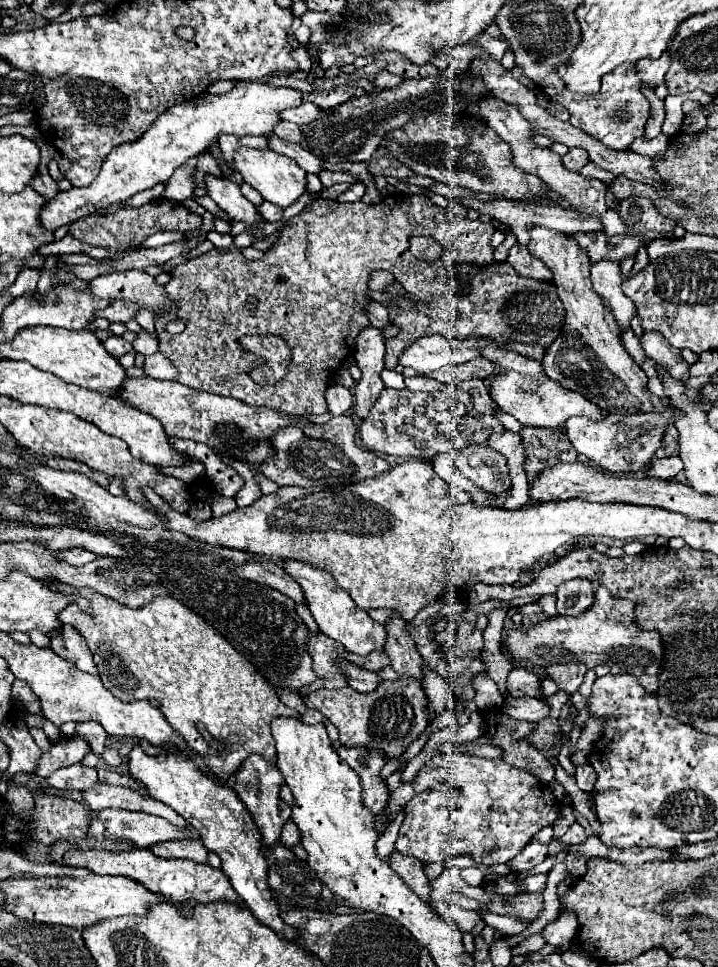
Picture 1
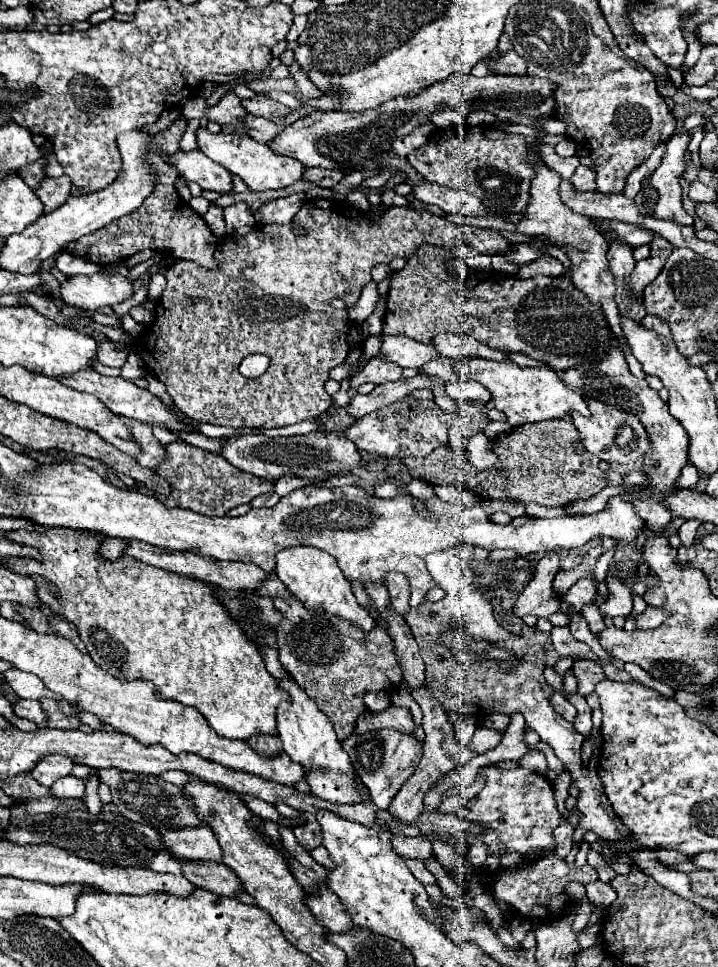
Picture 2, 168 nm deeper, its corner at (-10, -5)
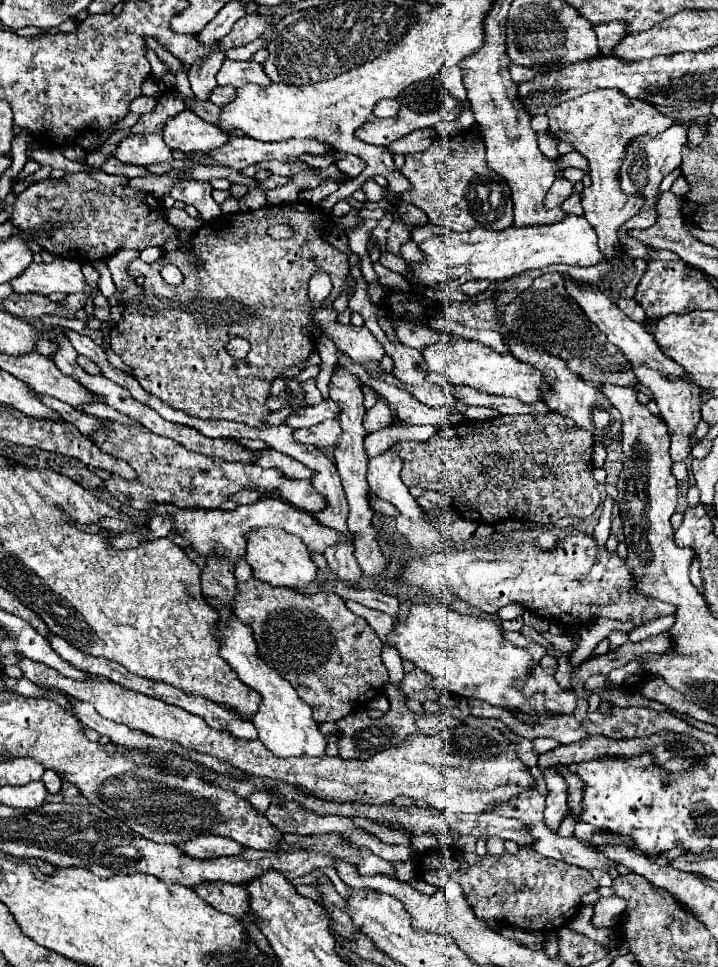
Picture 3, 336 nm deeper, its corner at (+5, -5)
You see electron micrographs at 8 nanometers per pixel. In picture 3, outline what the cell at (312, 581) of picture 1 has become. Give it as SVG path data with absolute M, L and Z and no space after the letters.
M259 527L253 529L247 537L247 563L253 567L253 577L267 581L277 587L287 587L297 593L303 593L311 583L317 581L317 565L311 561L311 555L303 541L297 535L289 535L277 527Z

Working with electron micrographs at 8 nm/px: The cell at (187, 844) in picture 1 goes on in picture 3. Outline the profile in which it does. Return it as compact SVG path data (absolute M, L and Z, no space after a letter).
M199 883L193 891L221 913L241 917L249 911L249 897L241 885L231 883Z

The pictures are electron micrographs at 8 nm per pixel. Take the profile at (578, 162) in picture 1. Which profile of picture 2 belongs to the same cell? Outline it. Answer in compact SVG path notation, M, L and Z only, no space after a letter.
M580 165L580 167L576 169L576 173L572 175L570 183L574 185L574 189L576 189L578 193L584 193L584 191L592 191L592 189L596 187L594 179L596 179L596 173L594 173L592 169Z

